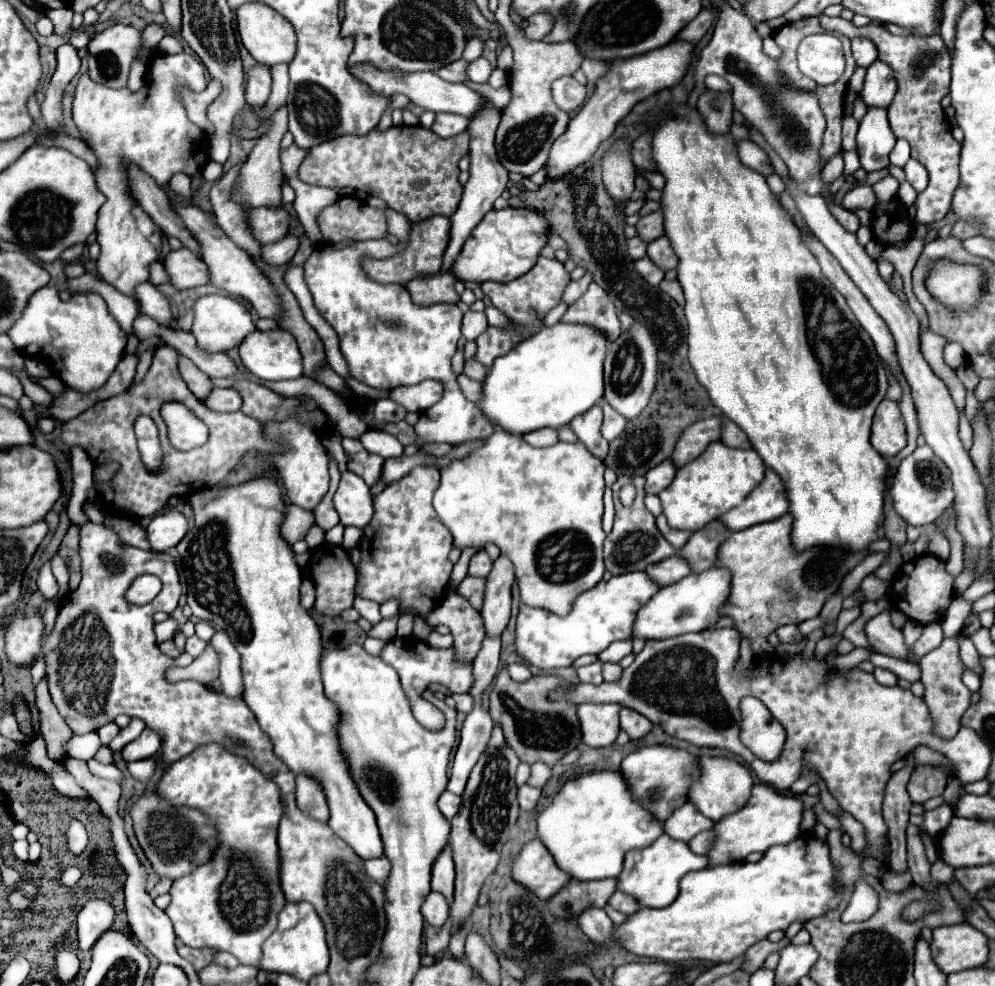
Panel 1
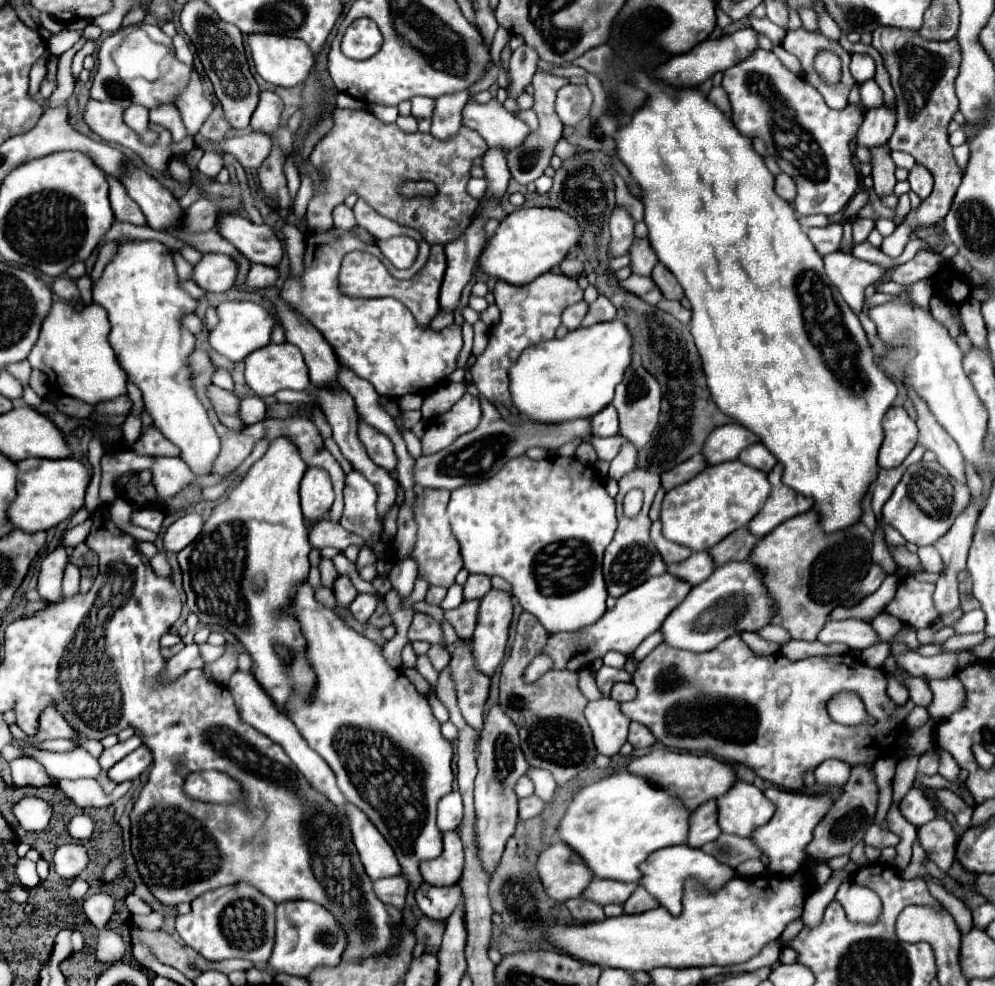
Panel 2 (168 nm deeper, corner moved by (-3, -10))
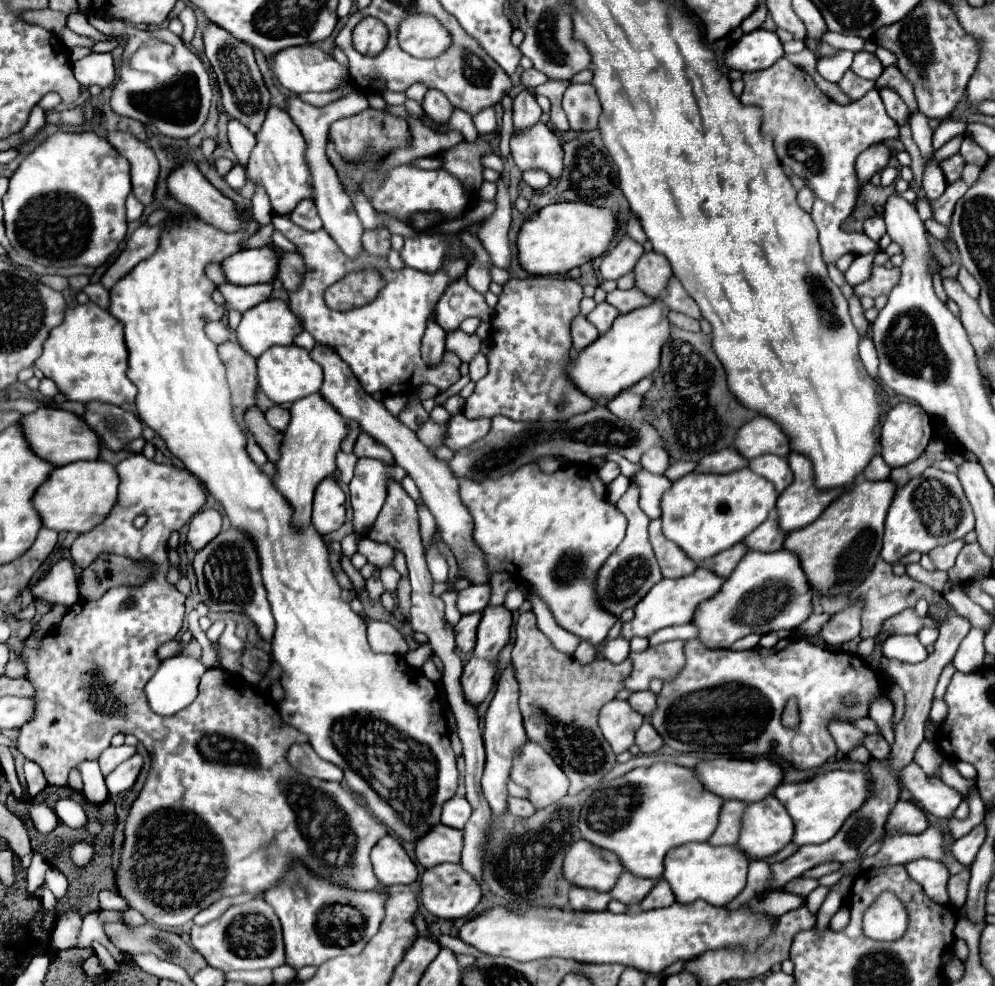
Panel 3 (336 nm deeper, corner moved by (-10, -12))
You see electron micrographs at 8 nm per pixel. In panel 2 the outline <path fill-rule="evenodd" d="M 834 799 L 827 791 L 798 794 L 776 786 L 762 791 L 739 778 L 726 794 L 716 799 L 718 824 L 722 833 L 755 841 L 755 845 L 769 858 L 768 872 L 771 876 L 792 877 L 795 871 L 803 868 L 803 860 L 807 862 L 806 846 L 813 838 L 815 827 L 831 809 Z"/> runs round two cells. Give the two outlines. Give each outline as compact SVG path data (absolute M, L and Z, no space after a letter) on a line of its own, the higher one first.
M740 778L716 802L722 833L741 838L752 839L755 829L770 822L776 812L764 791Z
M772 787L764 790L766 798L776 806L776 812L770 822L755 829L752 840L759 846L763 854L769 858L768 872L771 876L792 877L795 871L803 868L803 860L807 862L806 846L813 838L815 827L819 825L828 809L834 803L834 796L830 792L817 794L798 794L797 791Z

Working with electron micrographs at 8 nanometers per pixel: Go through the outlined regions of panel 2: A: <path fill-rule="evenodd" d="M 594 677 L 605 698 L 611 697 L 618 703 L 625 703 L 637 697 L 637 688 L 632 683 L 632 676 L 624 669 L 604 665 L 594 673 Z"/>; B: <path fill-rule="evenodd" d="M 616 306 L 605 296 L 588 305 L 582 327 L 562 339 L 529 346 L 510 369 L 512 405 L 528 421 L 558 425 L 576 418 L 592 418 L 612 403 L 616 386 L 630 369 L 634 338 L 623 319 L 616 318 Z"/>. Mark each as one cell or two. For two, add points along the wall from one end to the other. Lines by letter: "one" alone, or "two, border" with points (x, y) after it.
A: two, border (631, 682), (617, 681), (610, 689), (610, 696)
B: two, border (615, 318), (598, 321), (590, 326), (582, 327)

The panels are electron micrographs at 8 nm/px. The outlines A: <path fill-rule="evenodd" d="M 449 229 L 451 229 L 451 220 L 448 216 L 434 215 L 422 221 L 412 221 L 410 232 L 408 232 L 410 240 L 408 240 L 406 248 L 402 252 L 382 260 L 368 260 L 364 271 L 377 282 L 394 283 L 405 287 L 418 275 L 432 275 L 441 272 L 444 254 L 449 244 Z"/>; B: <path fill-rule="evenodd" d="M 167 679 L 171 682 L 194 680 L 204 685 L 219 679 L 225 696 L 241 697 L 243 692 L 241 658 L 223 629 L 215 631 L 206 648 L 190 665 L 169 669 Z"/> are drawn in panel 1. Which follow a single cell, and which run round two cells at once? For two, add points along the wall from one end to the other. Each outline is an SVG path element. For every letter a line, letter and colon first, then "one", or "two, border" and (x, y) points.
A: one
B: two, border (208, 643), (218, 659), (219, 678)

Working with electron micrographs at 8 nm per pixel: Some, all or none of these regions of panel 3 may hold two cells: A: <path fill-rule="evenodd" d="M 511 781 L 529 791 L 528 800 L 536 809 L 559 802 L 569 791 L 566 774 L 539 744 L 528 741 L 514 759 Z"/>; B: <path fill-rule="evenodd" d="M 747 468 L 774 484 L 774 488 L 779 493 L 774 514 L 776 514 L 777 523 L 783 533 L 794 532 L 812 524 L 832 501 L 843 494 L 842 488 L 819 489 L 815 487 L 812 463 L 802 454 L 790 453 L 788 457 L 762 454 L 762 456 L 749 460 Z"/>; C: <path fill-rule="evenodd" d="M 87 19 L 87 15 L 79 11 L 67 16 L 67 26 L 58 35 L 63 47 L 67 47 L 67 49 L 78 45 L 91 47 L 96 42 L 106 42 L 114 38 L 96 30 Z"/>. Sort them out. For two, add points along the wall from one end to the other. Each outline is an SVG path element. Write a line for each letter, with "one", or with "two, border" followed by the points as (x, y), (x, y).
A: one
B: two, border (787, 457), (786, 460), (791, 469), (792, 479), (782, 491), (778, 492)
C: two, border (66, 27), (68, 26), (95, 42)

